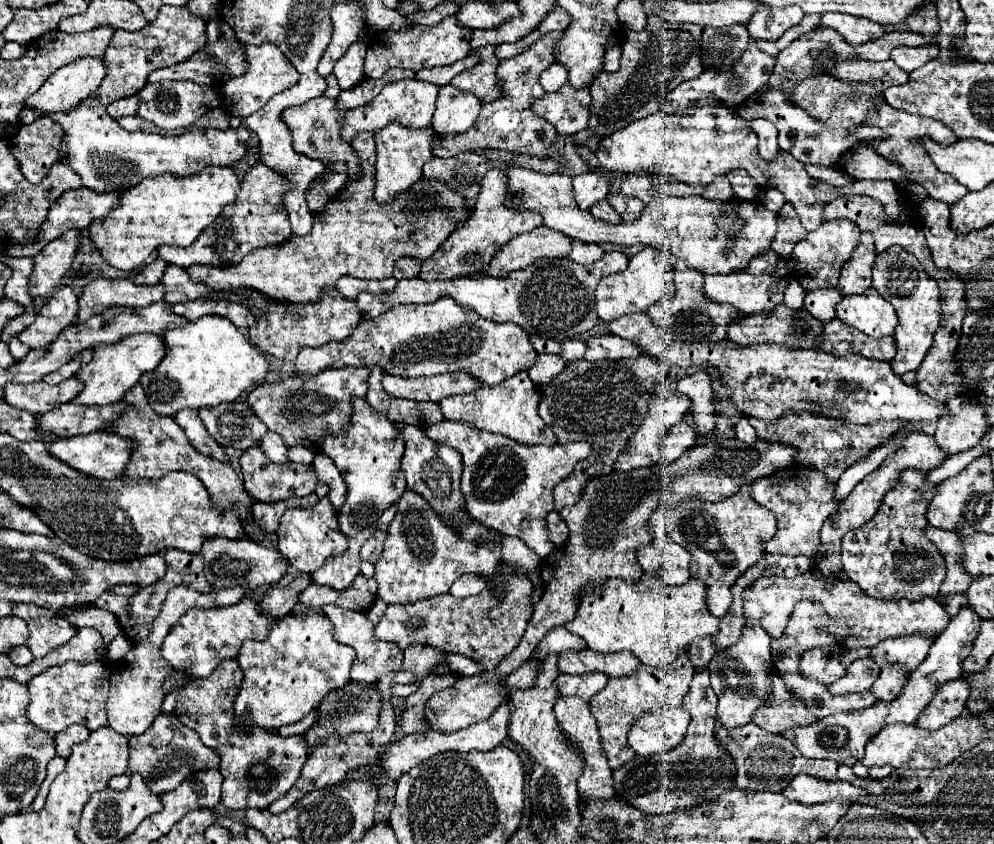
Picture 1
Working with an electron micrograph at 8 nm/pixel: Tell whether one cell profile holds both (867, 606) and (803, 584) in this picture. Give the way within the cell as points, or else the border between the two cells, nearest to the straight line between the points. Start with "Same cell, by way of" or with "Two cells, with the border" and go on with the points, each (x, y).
Same cell, by way of (855, 603)

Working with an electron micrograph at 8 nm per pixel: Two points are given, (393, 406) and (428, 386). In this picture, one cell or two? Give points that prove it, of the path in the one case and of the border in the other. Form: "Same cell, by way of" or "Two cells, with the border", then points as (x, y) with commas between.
Two cells, with the border (384, 373), (382, 378), (383, 389), (393, 397), (415, 401), (434, 401), (439, 404)

